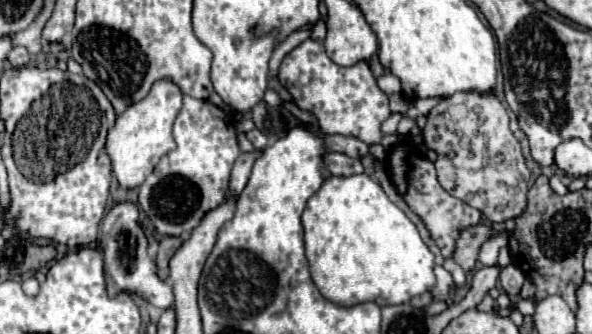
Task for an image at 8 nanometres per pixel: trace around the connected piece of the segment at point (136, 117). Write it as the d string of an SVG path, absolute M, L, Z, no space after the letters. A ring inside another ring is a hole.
M158 81L150 89L146 99L130 105L122 115L116 117L116 125L108 131L106 153L112 161L112 173L116 175L120 187L134 189L140 187L146 175L154 171L162 155L176 147L172 137L172 123L182 107L182 91L170 81Z

